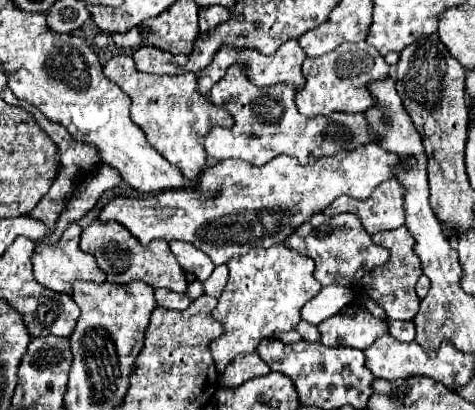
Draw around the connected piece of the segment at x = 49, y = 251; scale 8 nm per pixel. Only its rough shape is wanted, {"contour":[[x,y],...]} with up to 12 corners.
{"contour":[[71,221],[57,243],[37,243],[35,279],[71,293],[77,279],[103,283],[95,259],[79,249]]}

